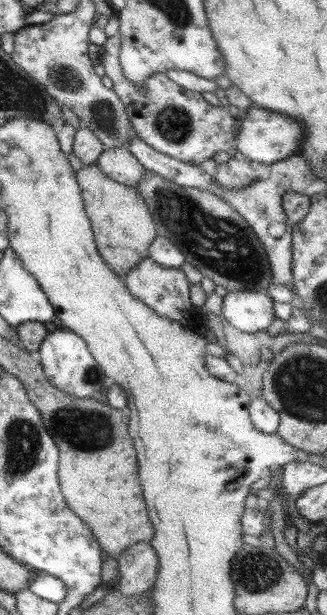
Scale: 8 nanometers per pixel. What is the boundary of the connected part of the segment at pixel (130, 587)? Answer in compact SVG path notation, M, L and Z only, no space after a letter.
M137 542L123 550L116 564L118 573L112 587L122 596L141 595L153 585L158 560L148 542Z

